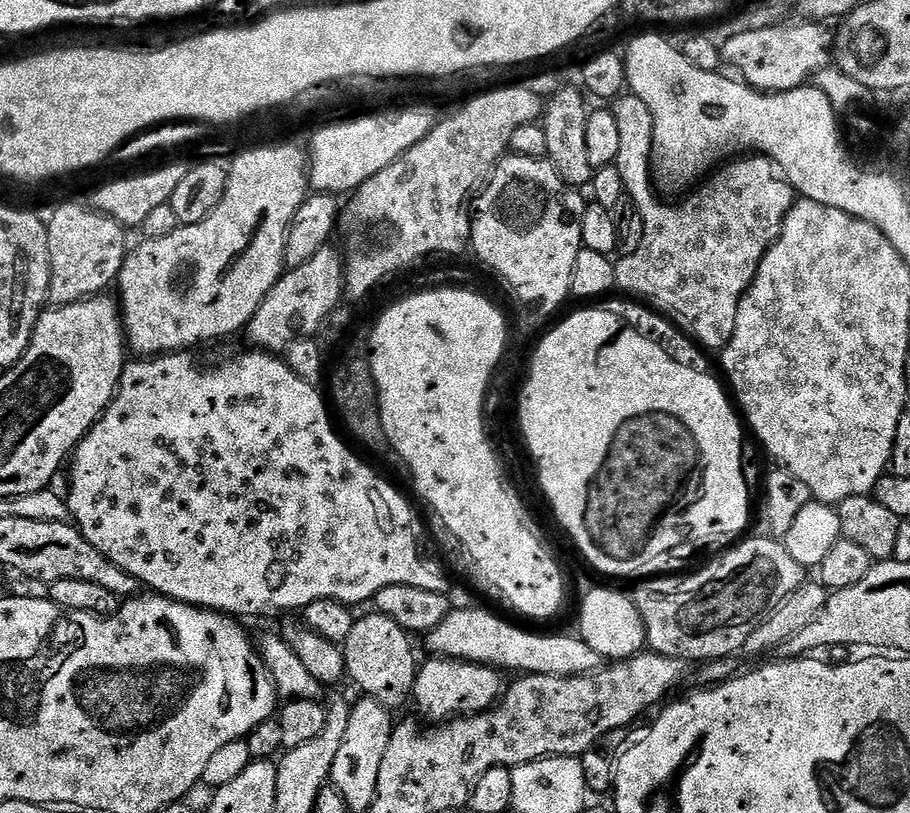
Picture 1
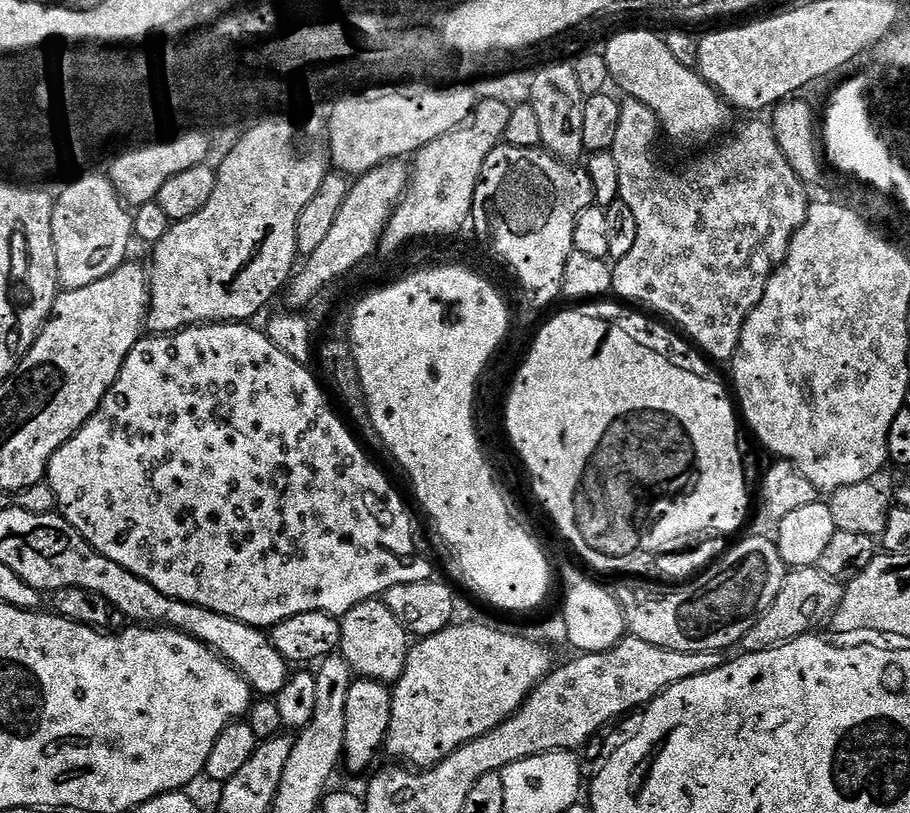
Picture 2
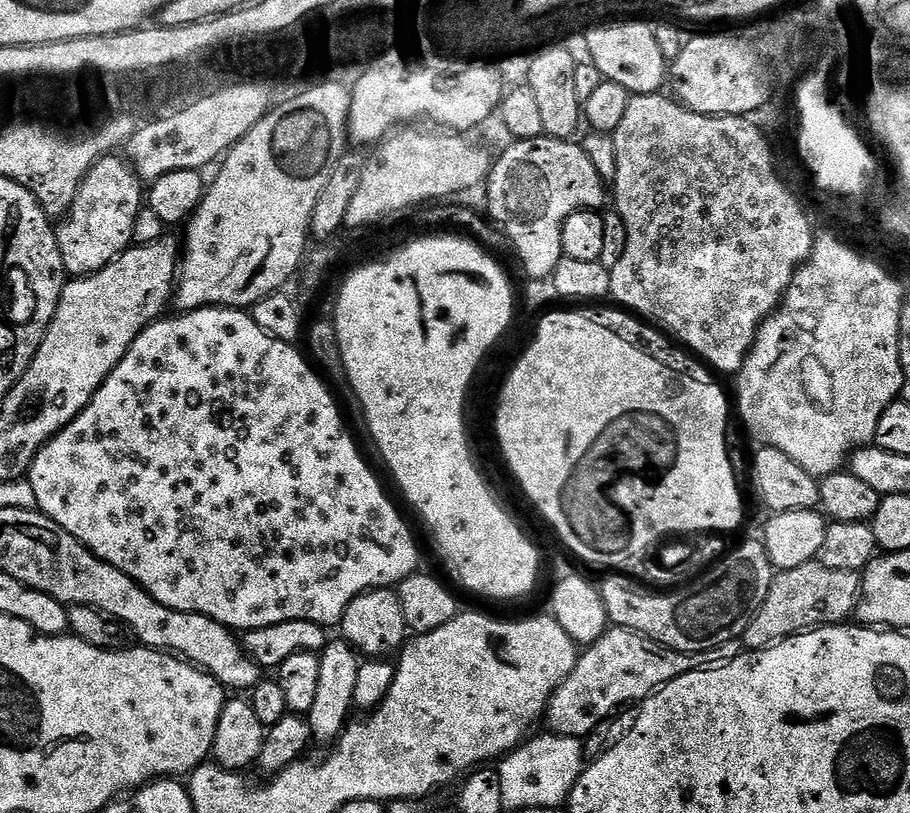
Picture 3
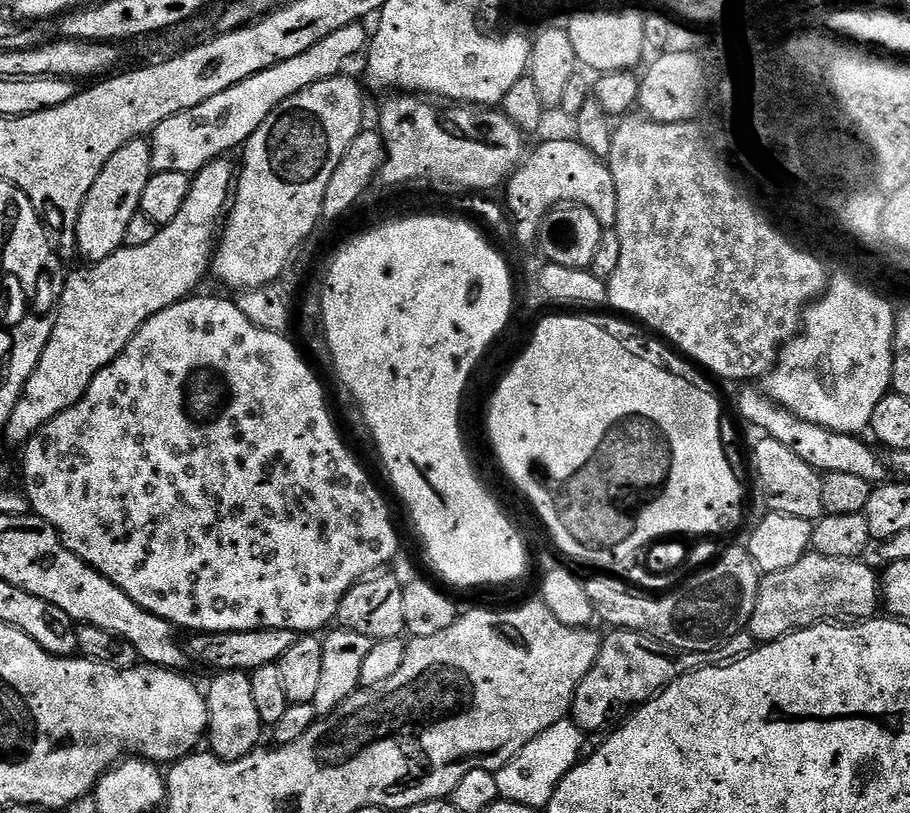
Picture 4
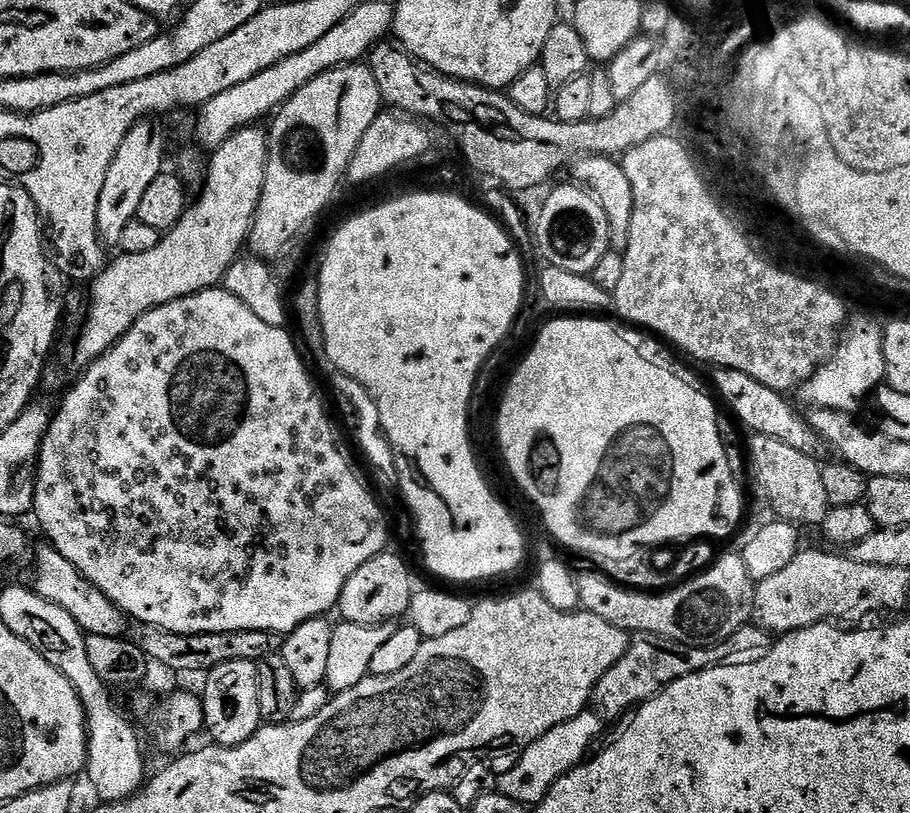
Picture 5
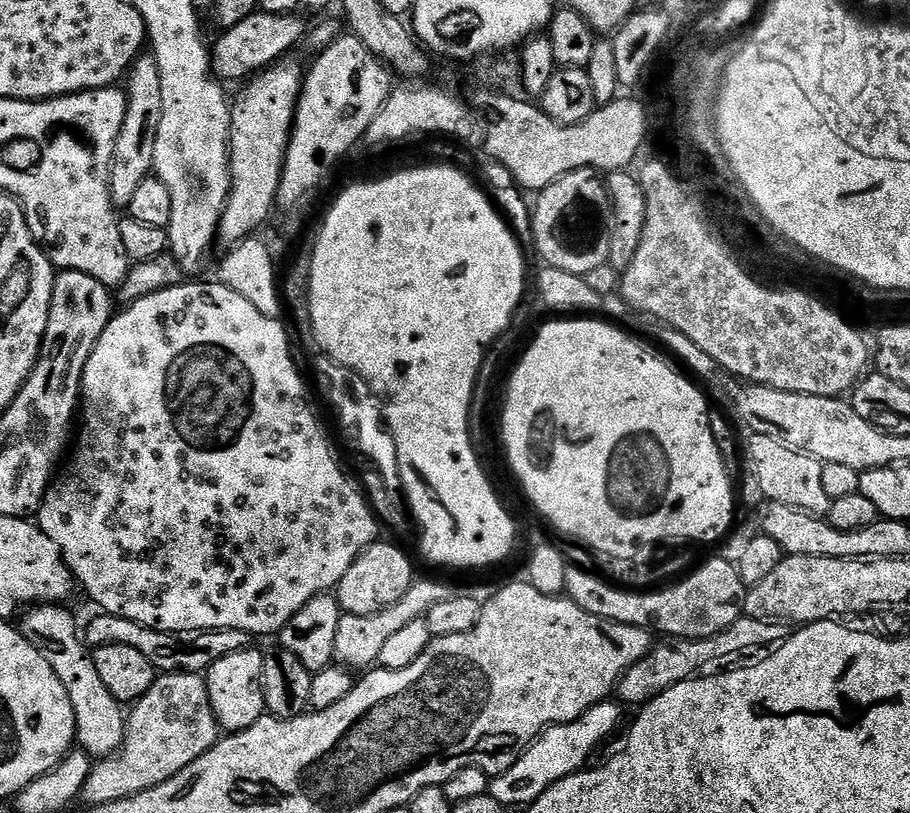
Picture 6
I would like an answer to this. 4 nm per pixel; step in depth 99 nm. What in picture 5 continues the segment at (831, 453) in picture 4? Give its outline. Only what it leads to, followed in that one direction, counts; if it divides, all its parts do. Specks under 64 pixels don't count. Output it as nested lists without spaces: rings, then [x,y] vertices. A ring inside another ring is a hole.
[[[716,368],[713,371],[715,391],[724,398],[731,415],[747,430],[755,435],[777,438],[799,450],[802,454],[816,458],[819,453],[825,451],[826,445],[819,435],[808,425],[807,419],[801,416],[790,406],[788,398],[781,392],[771,390],[762,385],[757,379],[748,374],[729,368]]]

